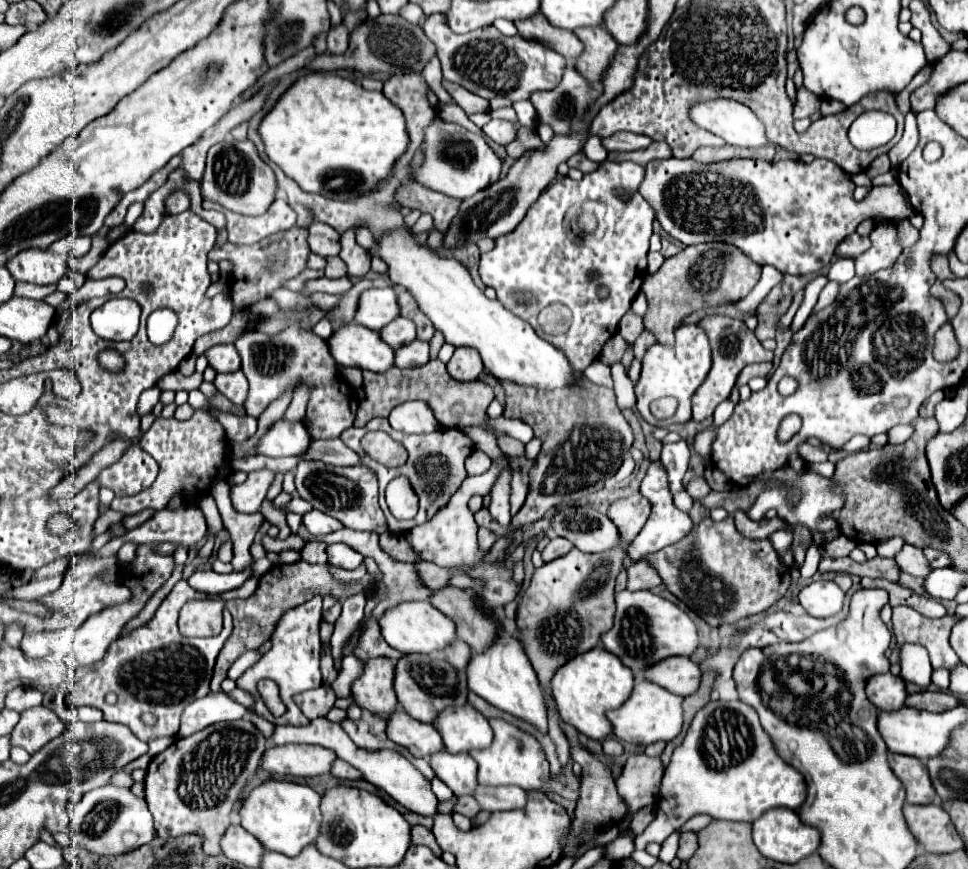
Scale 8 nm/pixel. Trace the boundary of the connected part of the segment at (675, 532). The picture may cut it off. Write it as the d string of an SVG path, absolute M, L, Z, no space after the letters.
M652 460L650 462L648 472L646 472L642 484L640 484L640 494L650 500L652 514L650 514L648 522L644 524L644 528L638 532L638 536L634 538L634 542L628 548L628 556L630 556L632 562L638 562L644 556L650 556L650 554L654 554L654 552L658 552L658 550L662 550L662 548L666 548L670 544L676 544L678 540L682 540L694 528L694 522L688 518L688 514L680 512L674 506L672 496L668 492L668 476L666 476L666 470L664 470L660 460Z

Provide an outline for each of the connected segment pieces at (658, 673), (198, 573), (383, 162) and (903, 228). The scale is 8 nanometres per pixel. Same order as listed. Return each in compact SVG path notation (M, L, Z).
M672 656L672 658L660 660L642 672L644 680L652 680L654 684L678 696L694 694L700 686L700 676L702 674L698 664L684 656Z
M250 568L240 573L218 574L208 570L196 570L190 578L188 578L188 584L194 588L194 590L200 590L200 592L206 592L206 594L222 594L222 592L228 592L228 590L234 590L238 588L248 576L252 576Z
M310 72L306 78L300 76L262 118L258 134L264 142L268 158L278 164L282 172L304 192L338 200L350 200L374 190L382 182L382 176L390 176L394 160L398 160L408 146L404 116L400 108L396 108L382 92L370 92L352 80L322 72Z
M902 220L898 226L898 242L904 248L910 248L914 242L918 242L918 238L920 238L920 232L908 220Z

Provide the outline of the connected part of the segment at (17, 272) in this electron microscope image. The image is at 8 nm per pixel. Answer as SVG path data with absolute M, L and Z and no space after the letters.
M28 248L6 262L14 280L30 284L56 284L66 274L66 264L50 250Z

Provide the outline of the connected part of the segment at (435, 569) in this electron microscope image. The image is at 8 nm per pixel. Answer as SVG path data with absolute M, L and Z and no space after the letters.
M418 562L414 564L416 566L416 572L420 576L420 582L430 588L430 590L438 590L438 588L444 588L448 586L448 578L452 574L464 574L466 570L462 568L454 568L454 570L446 570L446 568L440 568L436 564L428 564L428 562Z

